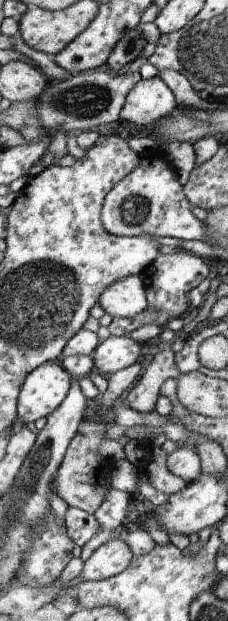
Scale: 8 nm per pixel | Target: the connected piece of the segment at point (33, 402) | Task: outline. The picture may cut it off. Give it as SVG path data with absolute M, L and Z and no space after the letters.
M60 360L43 363L34 371L31 371L27 375L18 396L16 409L19 424L25 426L29 423L35 423L39 419L47 418L51 413L54 413L55 409L61 406L61 403L69 394L72 381L72 376L62 367Z

